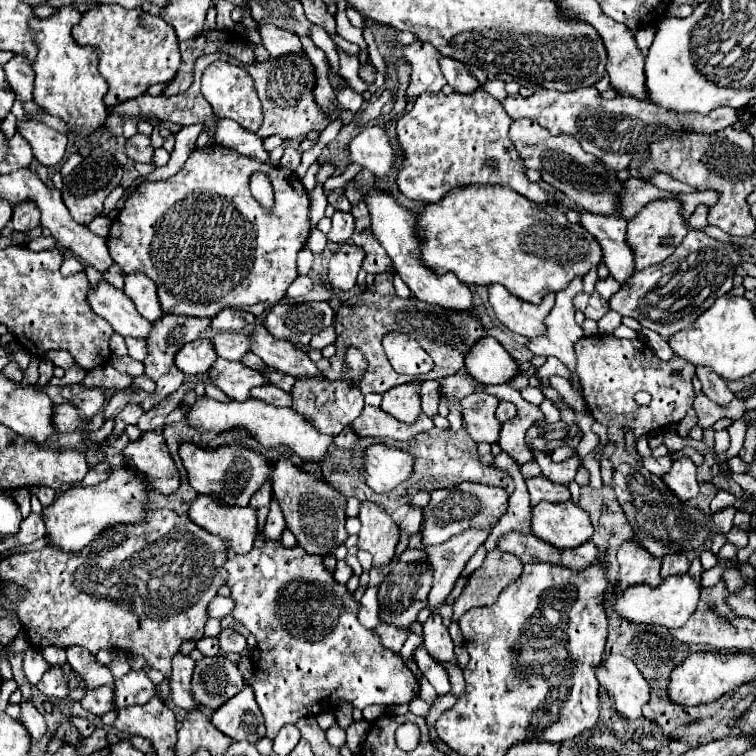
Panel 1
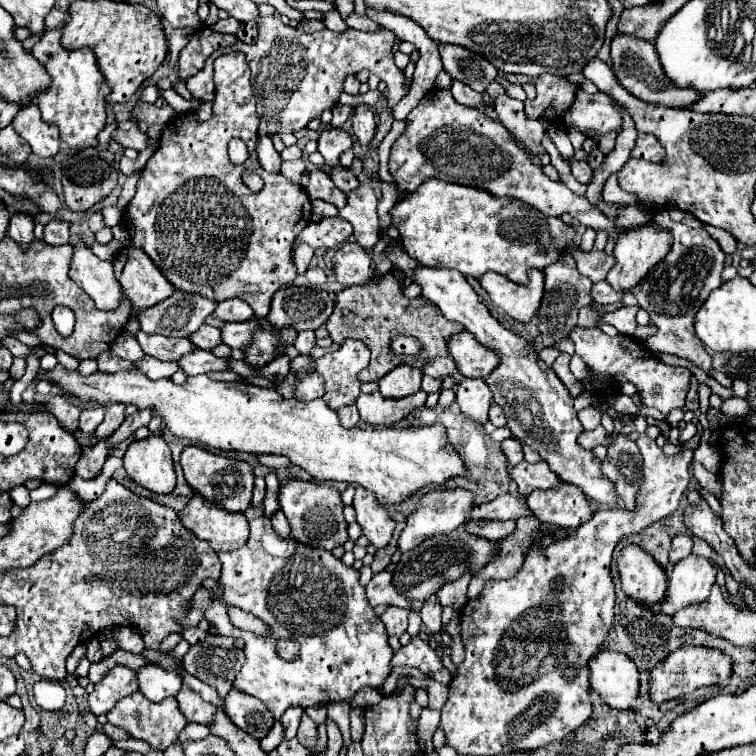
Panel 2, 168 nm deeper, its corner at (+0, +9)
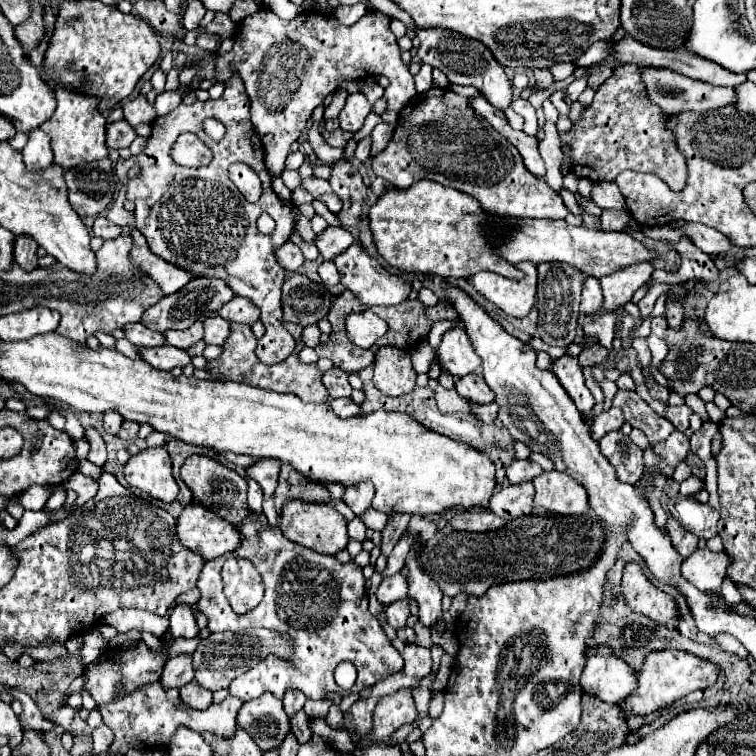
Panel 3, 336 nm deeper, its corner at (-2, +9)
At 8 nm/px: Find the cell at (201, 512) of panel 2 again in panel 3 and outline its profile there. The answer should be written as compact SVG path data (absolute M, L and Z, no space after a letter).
M190 503L178 517L176 527L180 543L202 555L206 561L234 553L238 549L238 529L226 519L218 519L212 511L198 503Z

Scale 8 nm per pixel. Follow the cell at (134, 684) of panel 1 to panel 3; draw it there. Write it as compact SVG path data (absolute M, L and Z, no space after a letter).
M176 655L172 657L162 673L162 687L182 687L194 679L194 667L192 667L192 655Z

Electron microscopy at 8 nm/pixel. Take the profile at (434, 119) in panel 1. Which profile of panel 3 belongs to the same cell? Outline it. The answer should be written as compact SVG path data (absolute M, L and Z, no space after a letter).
M432 87L414 95L400 111L390 143L372 159L374 173L396 189L408 189L422 179L436 181L474 197L484 209L498 215L564 219L568 209L562 197L552 191L546 181L530 175L518 149L494 131L486 119L470 115L468 103L468 97L460 97L442 87Z

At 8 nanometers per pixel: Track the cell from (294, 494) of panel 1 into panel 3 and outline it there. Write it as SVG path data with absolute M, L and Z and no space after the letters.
M288 501L282 507L280 513L280 529L282 533L296 545L308 547L312 551L324 553L324 555L336 555L342 551L348 543L346 533L346 519L332 507L332 505L320 505L320 503L304 503L304 501Z

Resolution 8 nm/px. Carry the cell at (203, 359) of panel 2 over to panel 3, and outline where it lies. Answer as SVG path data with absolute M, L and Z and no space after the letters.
M170 345L164 347L138 347L140 357L150 363L154 369L170 371L172 367L184 367L190 363L190 355L184 349L176 349Z

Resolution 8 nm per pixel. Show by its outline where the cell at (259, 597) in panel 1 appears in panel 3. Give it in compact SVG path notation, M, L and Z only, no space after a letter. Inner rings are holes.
M248 521L240 523L238 531L240 547L234 553L204 563L198 579L198 589L202 593L198 609L208 617L208 627L212 631L264 627L286 633L294 641L294 653L288 659L268 655L254 669L230 683L230 695L250 701L268 691L282 697L286 689L298 687L308 699L322 699L326 691L336 691L346 697L348 693L360 693L364 687L370 687L402 669L404 663L400 653L390 645L390 639L384 635L378 619L368 611L368 593L362 567L358 567L354 561L342 565L334 557L306 551L304 547L290 543L282 531L272 525ZM231 557L250 559L260 571L266 587L260 607L244 615L234 613L222 591L220 569L222 563ZM342 661L350 661L358 669L358 679L350 691L340 689L334 681L334 669Z

